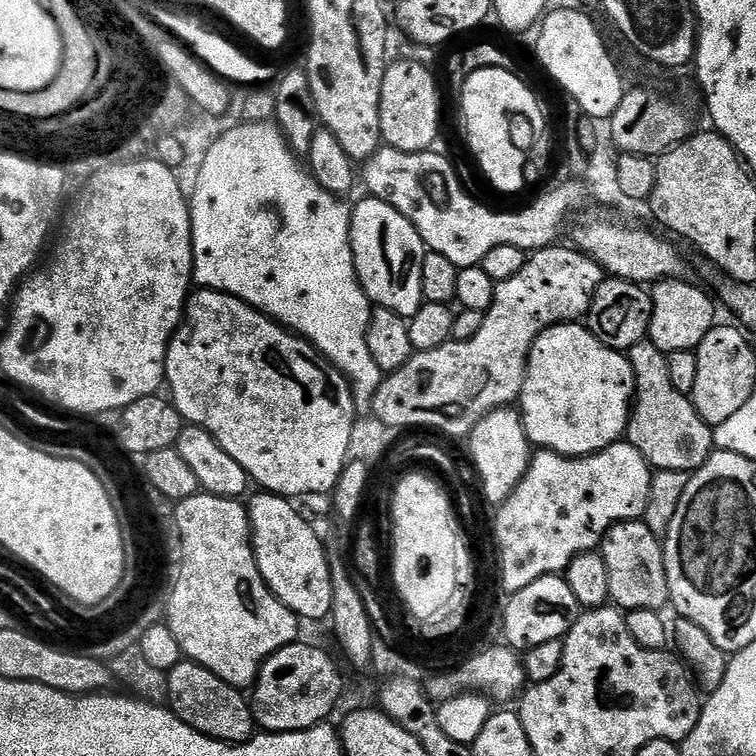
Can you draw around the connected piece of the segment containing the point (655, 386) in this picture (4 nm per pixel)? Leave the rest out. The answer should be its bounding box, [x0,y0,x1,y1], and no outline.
[626,338,714,474]

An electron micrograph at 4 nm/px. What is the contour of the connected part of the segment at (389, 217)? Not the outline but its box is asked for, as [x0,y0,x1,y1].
[352,198,425,318]

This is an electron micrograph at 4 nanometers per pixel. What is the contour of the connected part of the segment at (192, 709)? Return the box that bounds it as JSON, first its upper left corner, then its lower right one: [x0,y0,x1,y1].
[163,658,257,744]

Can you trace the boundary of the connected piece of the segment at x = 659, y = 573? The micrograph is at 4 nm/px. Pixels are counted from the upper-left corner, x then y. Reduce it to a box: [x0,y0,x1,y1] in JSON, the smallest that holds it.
[598,519,669,613]

